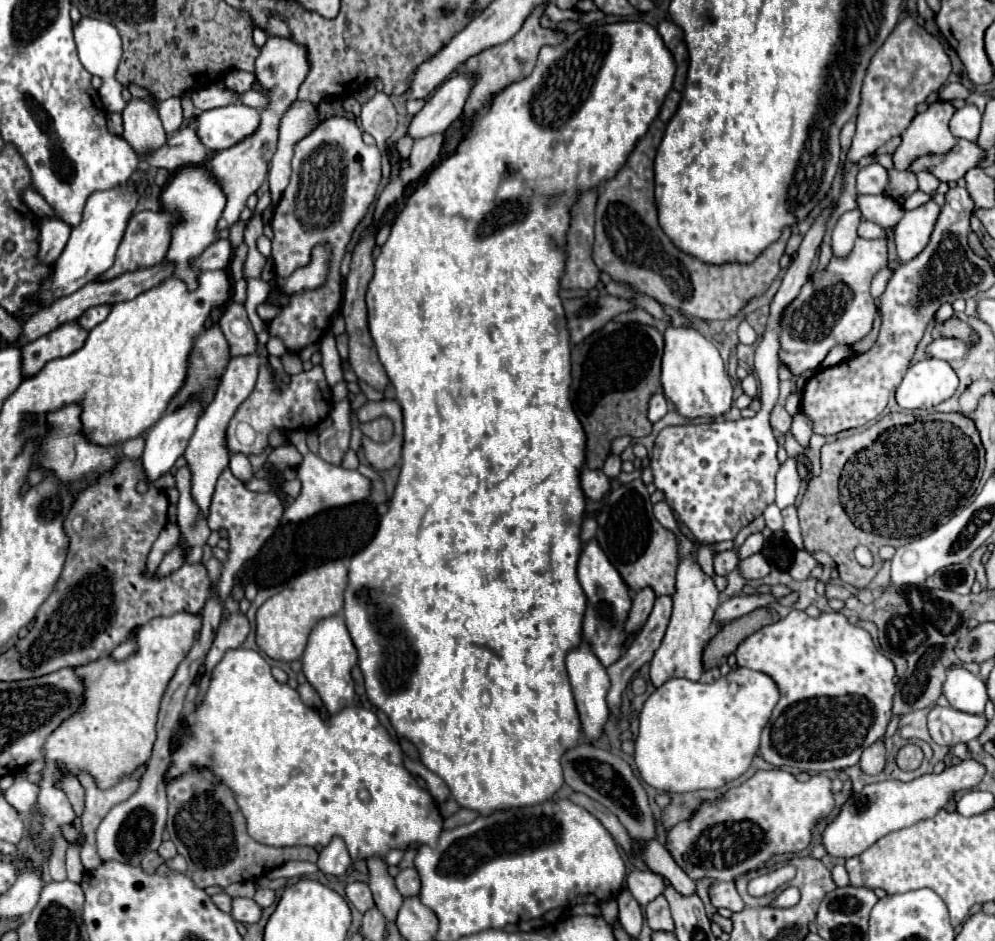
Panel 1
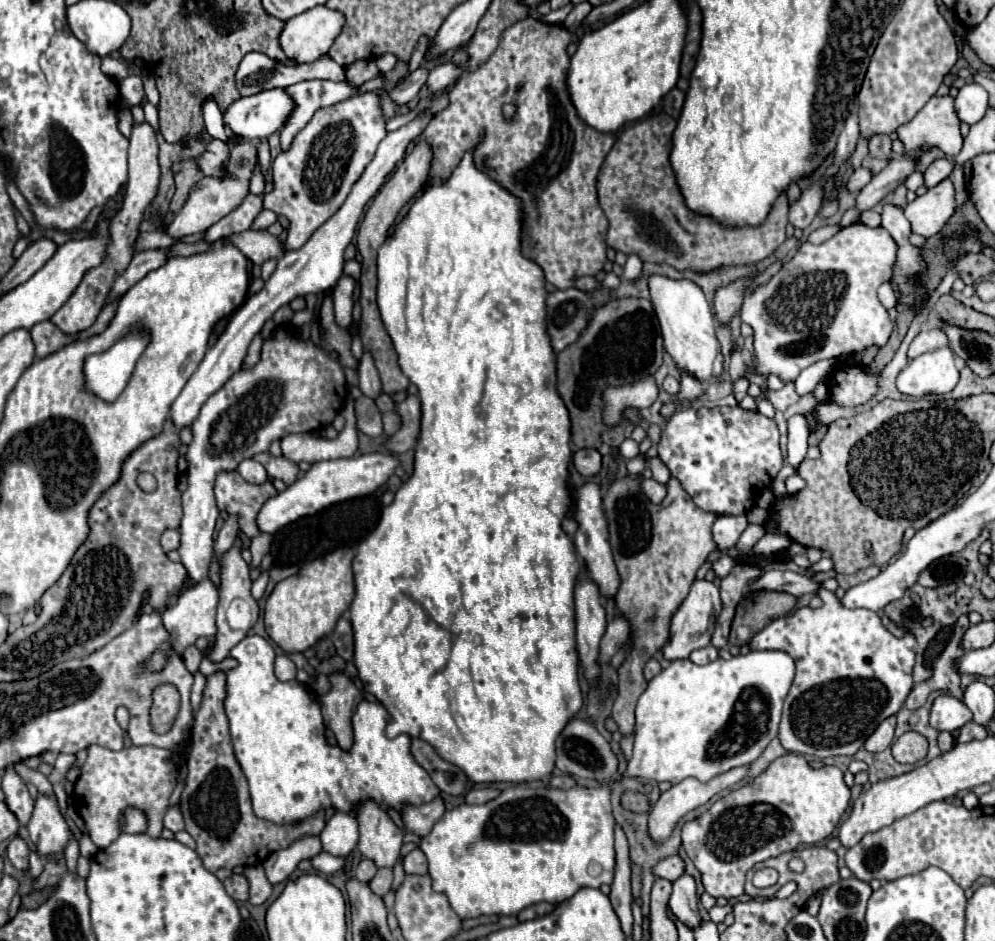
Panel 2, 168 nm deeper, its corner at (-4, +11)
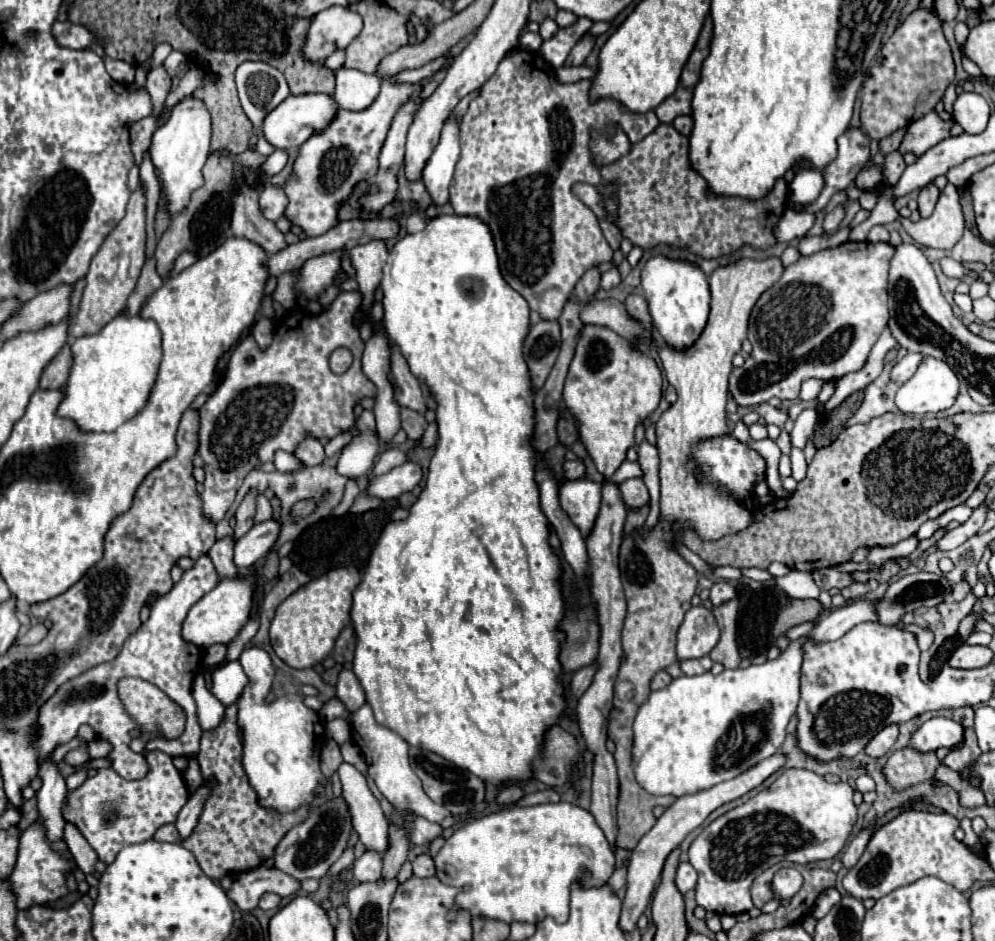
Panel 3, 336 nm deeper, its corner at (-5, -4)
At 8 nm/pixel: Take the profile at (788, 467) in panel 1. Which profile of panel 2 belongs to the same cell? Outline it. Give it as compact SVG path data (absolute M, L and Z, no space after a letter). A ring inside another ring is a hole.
M793 416L793 418L789 418L787 426L789 426L789 442L787 442L787 458L785 458L785 462L789 466L793 466L793 470L797 470L799 464L807 456L809 428L807 428L805 416Z

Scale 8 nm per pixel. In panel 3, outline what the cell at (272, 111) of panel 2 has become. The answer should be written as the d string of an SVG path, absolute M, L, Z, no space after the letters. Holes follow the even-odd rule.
M320 93L290 95L264 119L264 137L276 149L296 151L314 133L324 131L324 127L328 127L328 123L336 117L336 111L338 111L338 105L336 105L336 99L332 95L320 95Z

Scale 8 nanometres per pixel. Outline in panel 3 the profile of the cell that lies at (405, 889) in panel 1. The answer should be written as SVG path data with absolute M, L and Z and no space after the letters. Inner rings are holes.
M426 853L418 855L412 861L412 865L414 865L414 875L418 875L418 877L432 877L436 873L434 871L434 859L430 855L426 855Z

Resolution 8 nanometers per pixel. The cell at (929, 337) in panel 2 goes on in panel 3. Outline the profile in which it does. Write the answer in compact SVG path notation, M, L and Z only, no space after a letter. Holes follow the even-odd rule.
M908 353L906 357L902 357L902 359L894 365L894 369L892 369L892 373L890 373L892 381L898 383L898 385L906 383L906 381L914 375L914 371L916 371L916 367L920 365L922 359L924 359L924 355L920 355L920 353Z

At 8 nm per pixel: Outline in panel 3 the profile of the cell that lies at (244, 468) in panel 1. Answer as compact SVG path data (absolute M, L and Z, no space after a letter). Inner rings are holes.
M258 495L258 503L256 503L256 515L254 515L254 523L262 523L268 521L272 517L272 507L270 501L264 495Z

